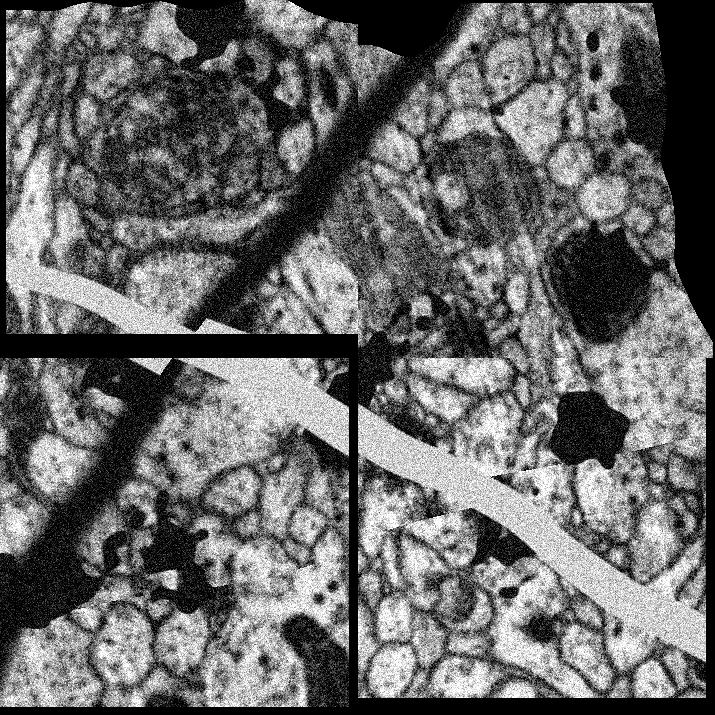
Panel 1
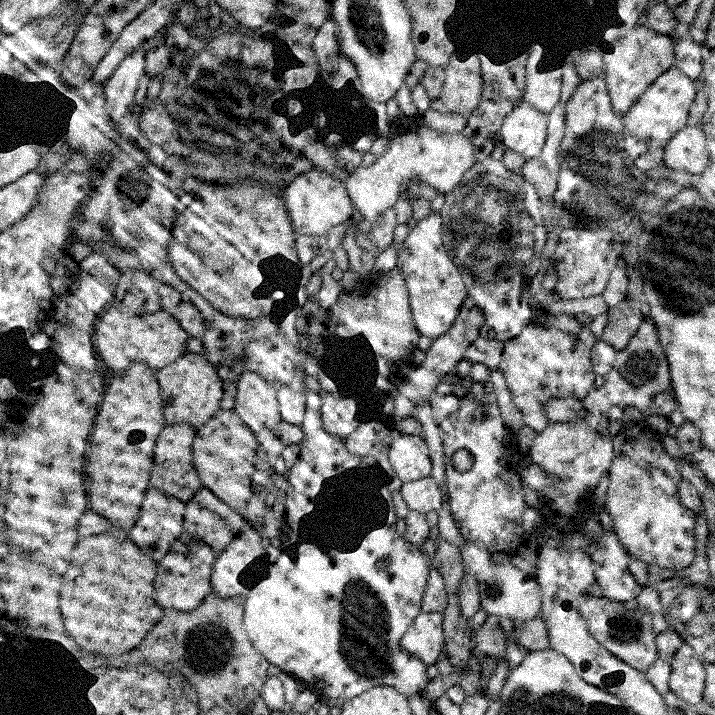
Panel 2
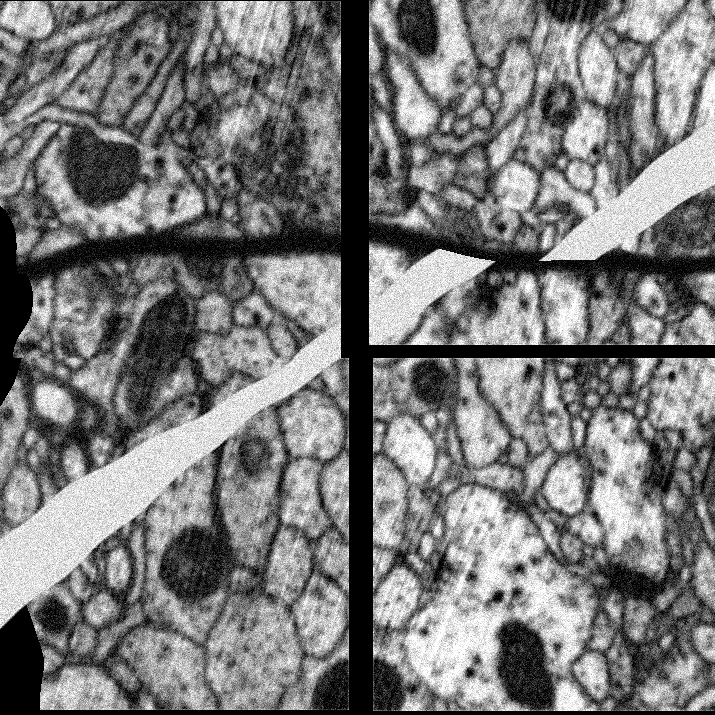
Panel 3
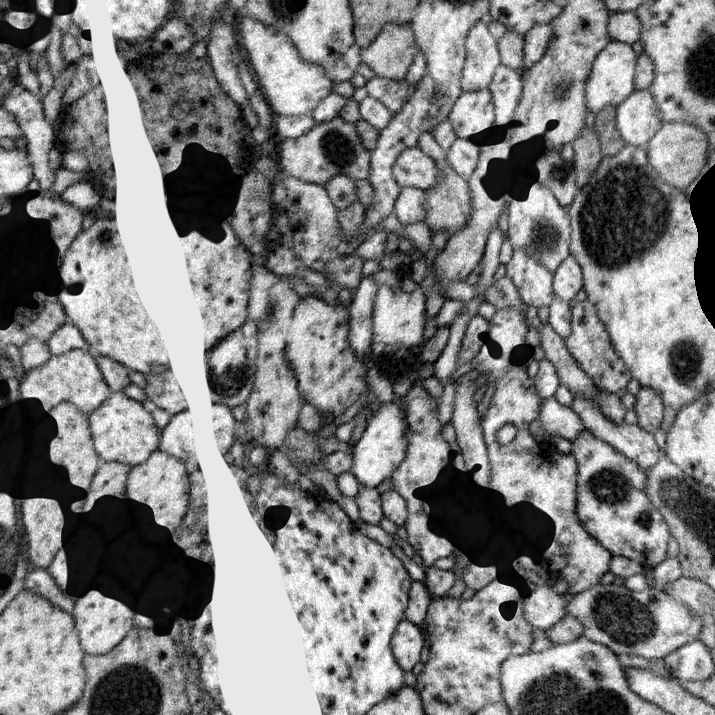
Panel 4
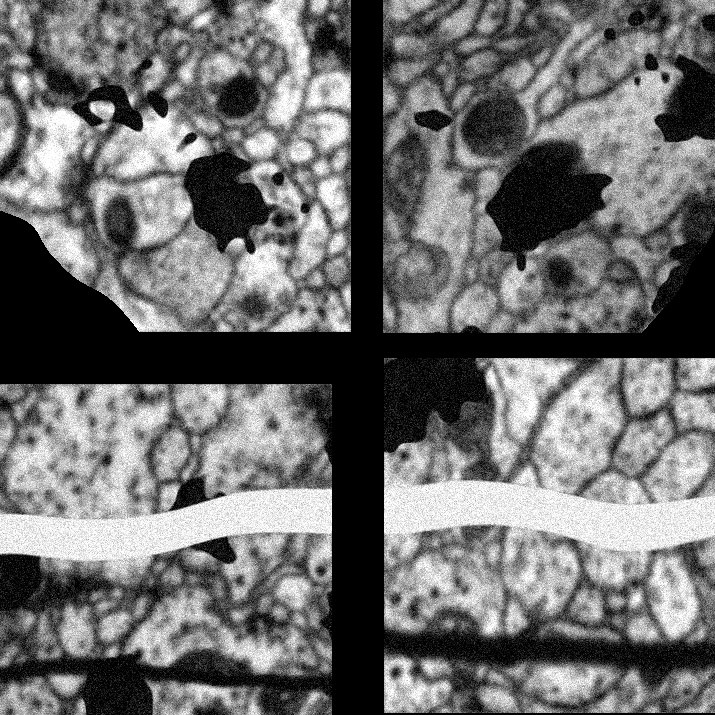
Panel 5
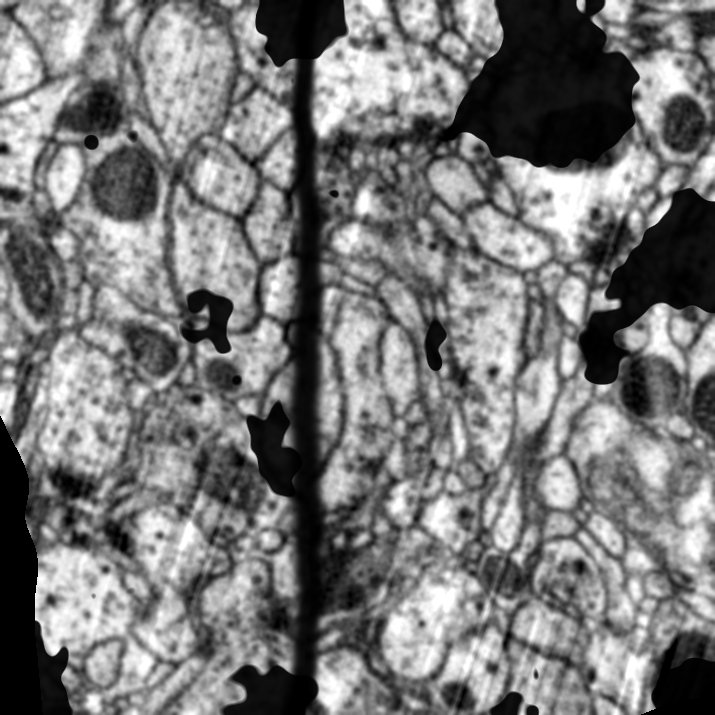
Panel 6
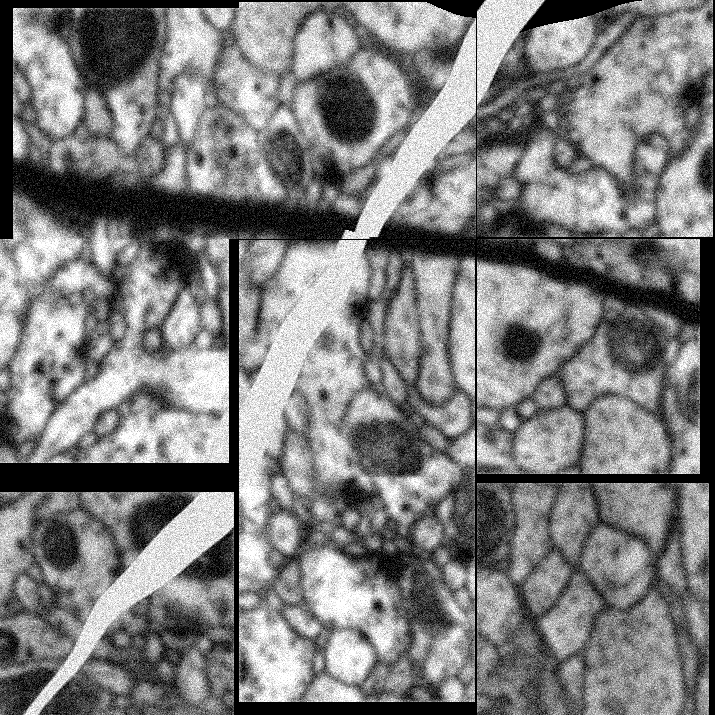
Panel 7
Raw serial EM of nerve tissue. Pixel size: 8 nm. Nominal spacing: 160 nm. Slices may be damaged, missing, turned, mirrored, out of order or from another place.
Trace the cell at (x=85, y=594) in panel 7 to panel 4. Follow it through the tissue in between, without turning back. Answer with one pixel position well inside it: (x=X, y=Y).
(x=618, y=513)

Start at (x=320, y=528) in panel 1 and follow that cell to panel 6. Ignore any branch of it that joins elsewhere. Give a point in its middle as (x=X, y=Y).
(x=507, y=237)

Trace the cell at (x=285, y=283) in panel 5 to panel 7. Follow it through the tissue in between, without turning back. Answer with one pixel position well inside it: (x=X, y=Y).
(x=192, y=44)

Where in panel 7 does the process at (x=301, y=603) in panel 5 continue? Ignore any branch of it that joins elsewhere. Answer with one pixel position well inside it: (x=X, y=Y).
(x=113, y=677)

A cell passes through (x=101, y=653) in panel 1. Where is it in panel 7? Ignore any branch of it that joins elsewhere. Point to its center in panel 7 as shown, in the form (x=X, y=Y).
(x=564, y=627)

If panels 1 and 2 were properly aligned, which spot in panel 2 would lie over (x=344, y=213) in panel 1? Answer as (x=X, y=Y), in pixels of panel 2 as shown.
(x=463, y=225)

